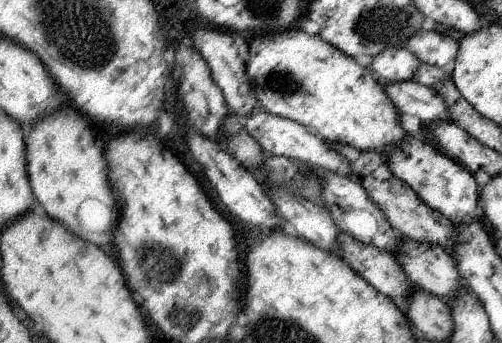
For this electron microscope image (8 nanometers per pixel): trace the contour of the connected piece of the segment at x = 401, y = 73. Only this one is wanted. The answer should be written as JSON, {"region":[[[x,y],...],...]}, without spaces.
{"region":[[[404,45],[388,47],[379,55],[374,55],[370,69],[376,75],[384,79],[386,83],[400,83],[400,81],[412,80],[416,75],[416,69],[420,67],[420,60]]]}

